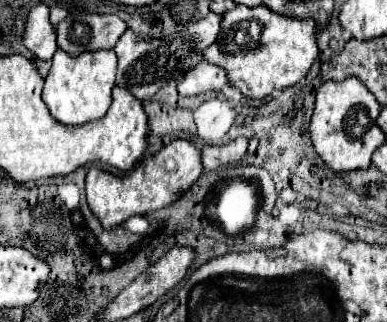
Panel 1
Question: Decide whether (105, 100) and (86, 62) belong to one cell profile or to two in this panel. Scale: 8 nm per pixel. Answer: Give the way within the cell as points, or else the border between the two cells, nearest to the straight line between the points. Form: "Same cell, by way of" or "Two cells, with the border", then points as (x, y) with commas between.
Same cell, by way of (98, 93)

